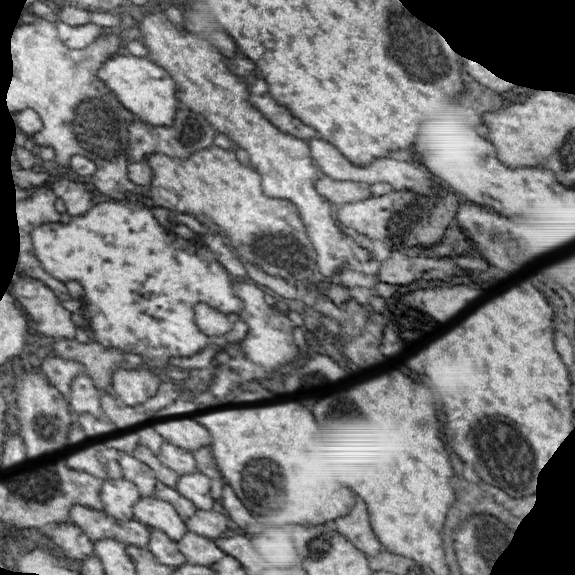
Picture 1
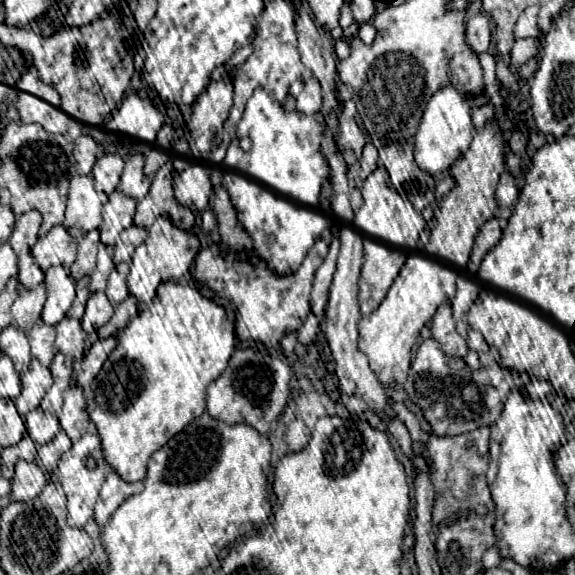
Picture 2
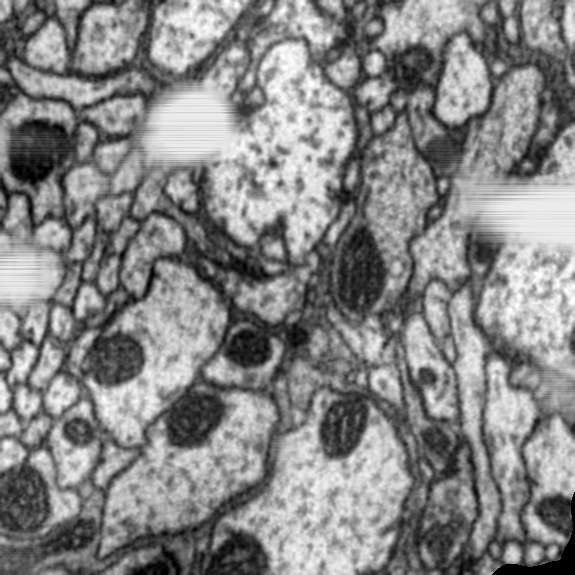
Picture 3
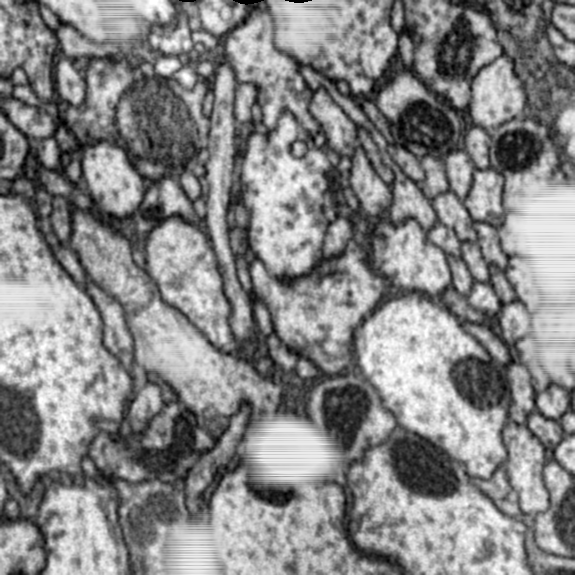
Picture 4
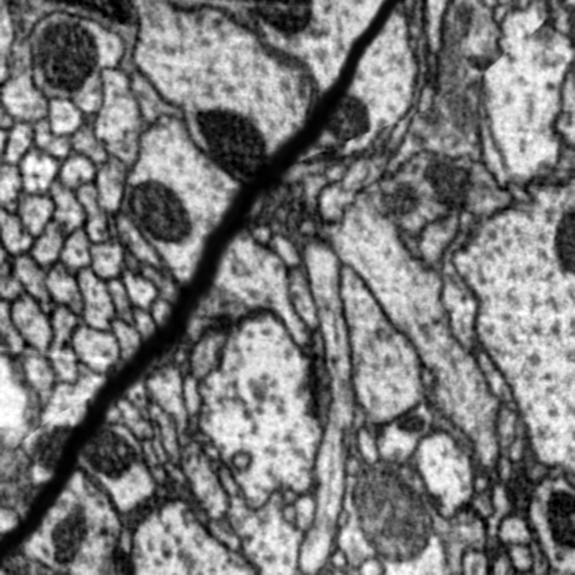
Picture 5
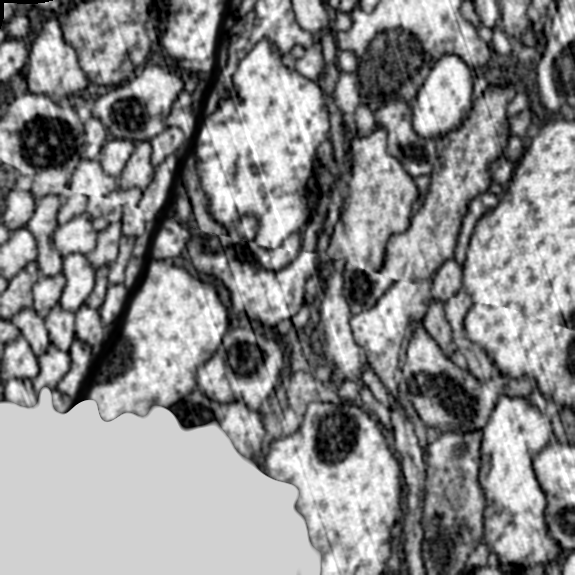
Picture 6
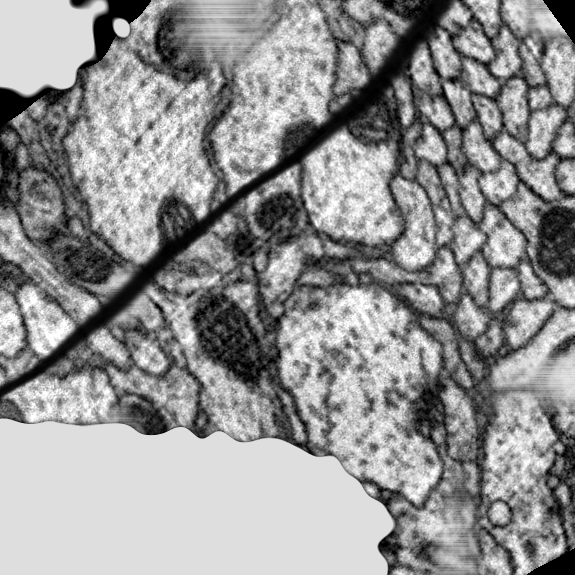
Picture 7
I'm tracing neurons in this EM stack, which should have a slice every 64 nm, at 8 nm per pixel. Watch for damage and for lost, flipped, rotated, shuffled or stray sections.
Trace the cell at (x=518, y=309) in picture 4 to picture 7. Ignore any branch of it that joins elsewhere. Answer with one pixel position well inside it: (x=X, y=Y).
(x=436, y=112)

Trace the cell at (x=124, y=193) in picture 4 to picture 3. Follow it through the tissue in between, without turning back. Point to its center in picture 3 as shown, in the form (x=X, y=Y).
(x=464, y=90)

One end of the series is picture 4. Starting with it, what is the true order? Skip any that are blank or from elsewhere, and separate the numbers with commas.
4, 5, 2, 6, 1, 3, 7

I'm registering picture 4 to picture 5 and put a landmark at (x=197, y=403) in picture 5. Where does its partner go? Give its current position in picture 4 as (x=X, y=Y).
(x=346, y=189)

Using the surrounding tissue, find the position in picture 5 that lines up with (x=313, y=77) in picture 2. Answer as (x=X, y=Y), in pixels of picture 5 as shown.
(x=312, y=531)

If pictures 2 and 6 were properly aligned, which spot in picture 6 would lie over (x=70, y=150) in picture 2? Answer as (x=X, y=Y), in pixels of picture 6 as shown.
(x=79, y=131)

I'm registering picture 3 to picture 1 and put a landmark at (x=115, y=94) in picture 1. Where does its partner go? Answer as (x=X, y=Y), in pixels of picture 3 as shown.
(x=448, y=73)

